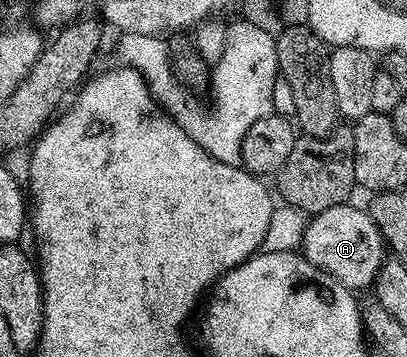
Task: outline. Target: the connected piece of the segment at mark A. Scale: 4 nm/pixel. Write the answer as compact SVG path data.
M346 202L315 212L304 229L302 253L342 285L350 289L371 288L376 282L376 274L386 262L386 244L371 214L365 208L363 211L360 207L352 206L351 202Z

